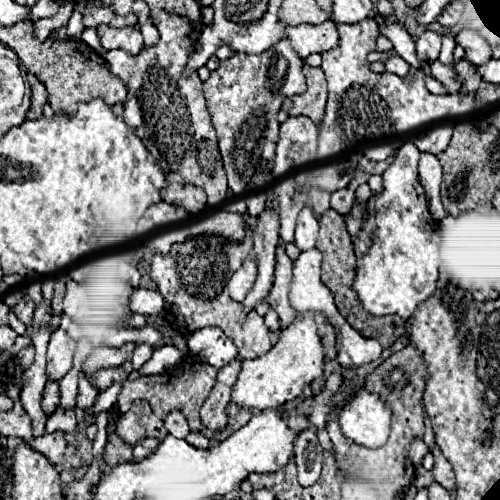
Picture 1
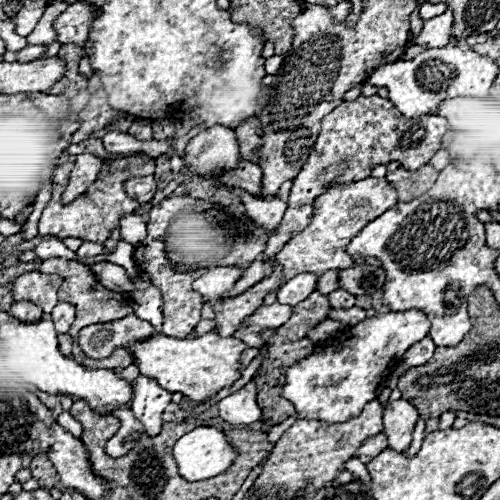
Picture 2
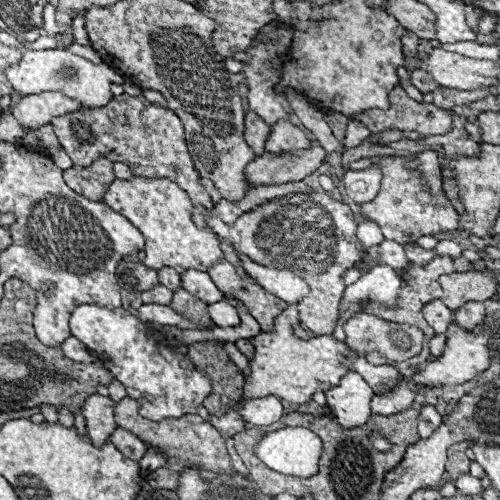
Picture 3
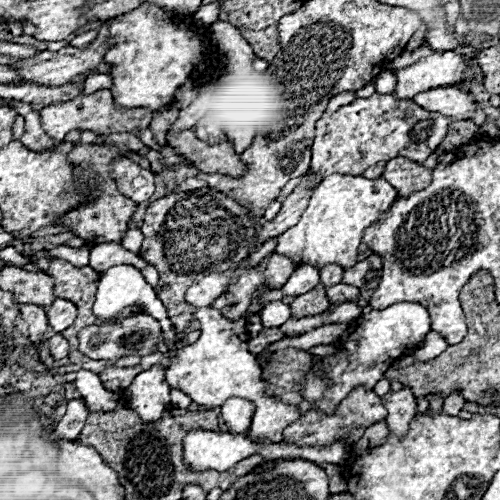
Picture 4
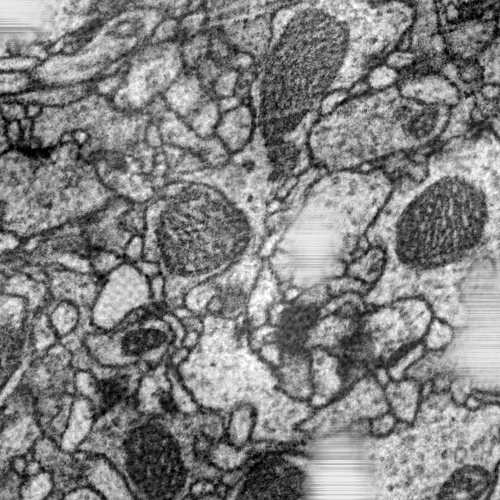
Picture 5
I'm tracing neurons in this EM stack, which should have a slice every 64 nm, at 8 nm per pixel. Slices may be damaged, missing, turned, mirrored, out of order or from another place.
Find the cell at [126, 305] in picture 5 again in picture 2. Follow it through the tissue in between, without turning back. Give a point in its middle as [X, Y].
[112, 276]

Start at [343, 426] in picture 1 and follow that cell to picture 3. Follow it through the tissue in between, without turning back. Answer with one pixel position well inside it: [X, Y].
[294, 452]

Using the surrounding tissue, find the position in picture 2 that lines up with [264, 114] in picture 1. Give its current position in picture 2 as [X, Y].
[369, 159]

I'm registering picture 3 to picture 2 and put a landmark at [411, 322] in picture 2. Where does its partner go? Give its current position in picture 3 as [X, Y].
[88, 322]

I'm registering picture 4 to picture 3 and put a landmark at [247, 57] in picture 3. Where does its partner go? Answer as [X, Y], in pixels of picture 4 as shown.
[252, 57]

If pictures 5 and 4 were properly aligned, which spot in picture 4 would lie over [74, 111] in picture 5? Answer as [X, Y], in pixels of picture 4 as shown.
[78, 106]

